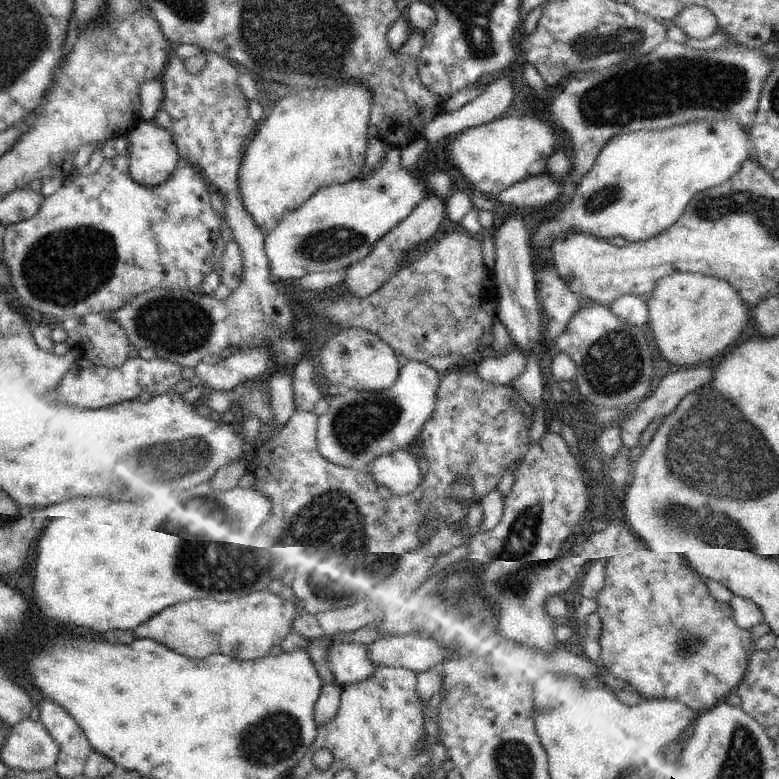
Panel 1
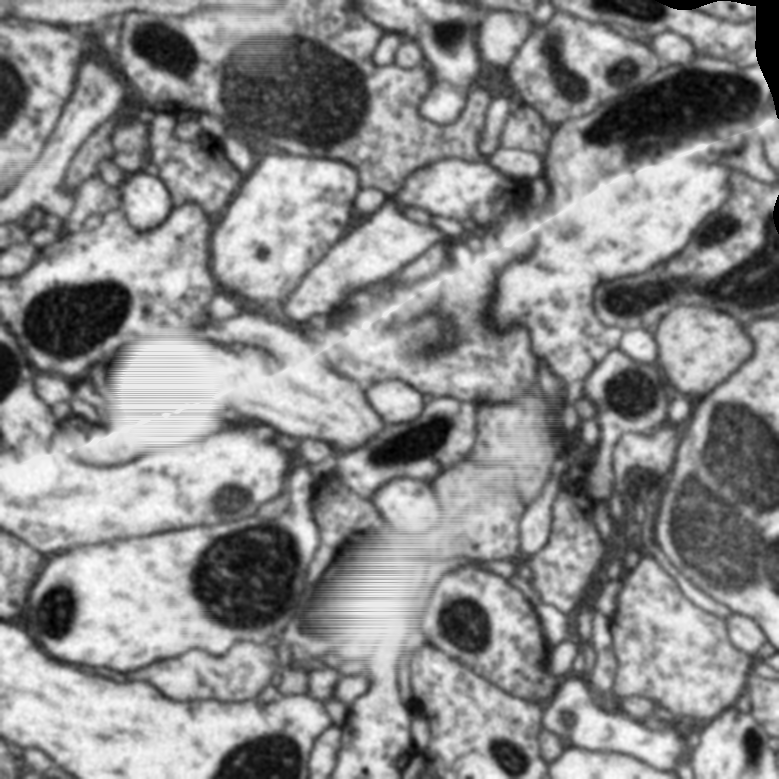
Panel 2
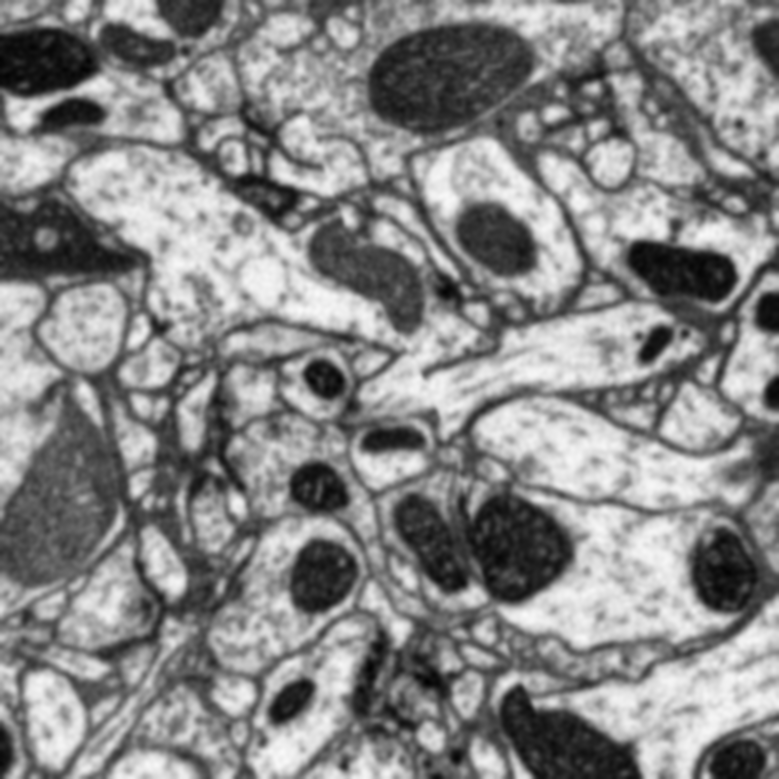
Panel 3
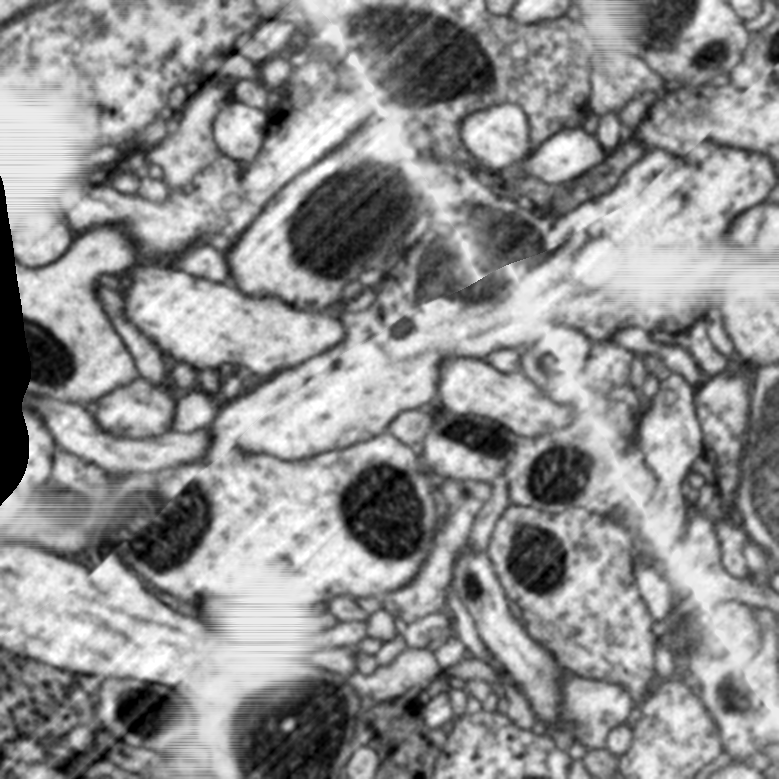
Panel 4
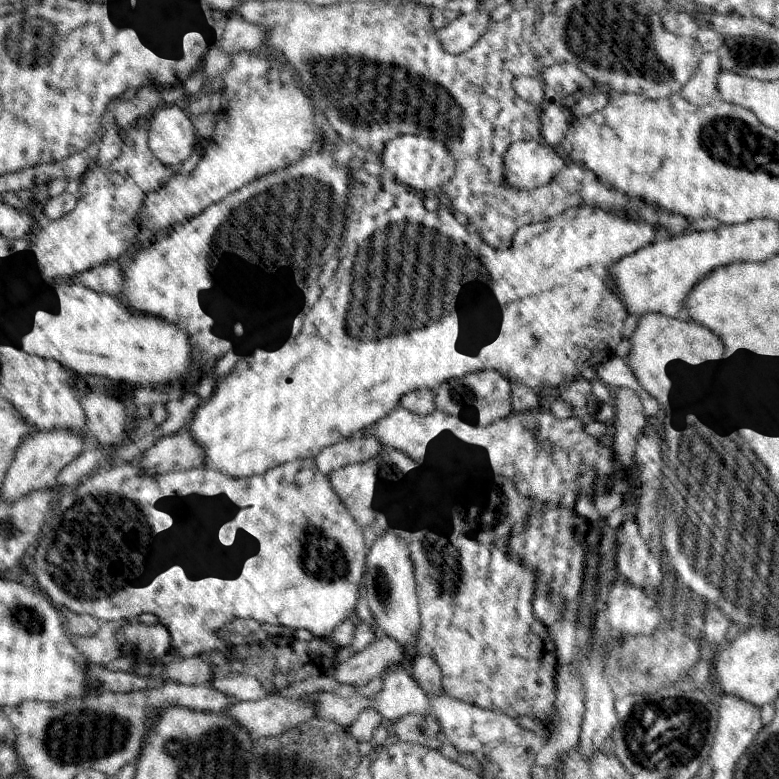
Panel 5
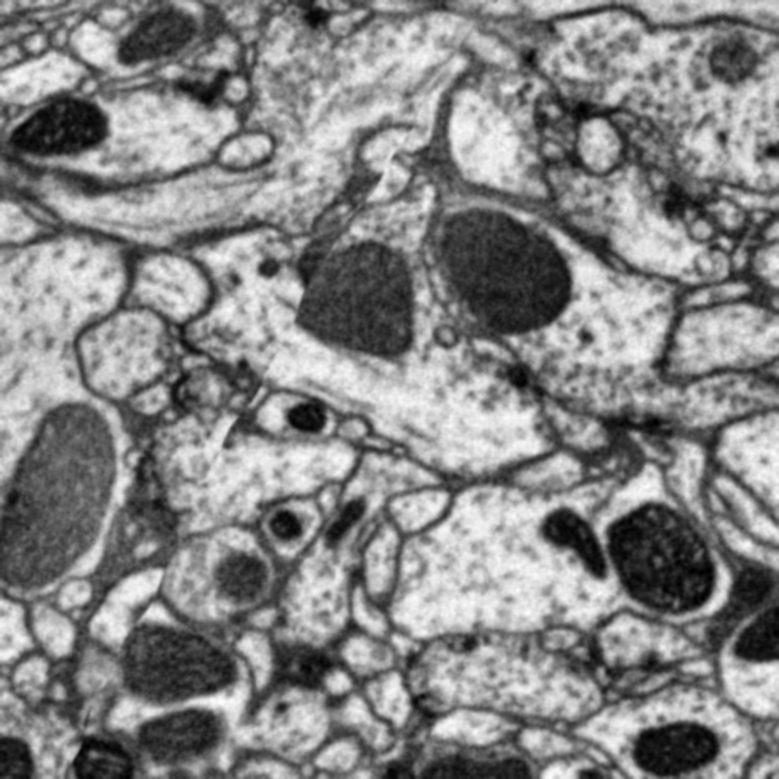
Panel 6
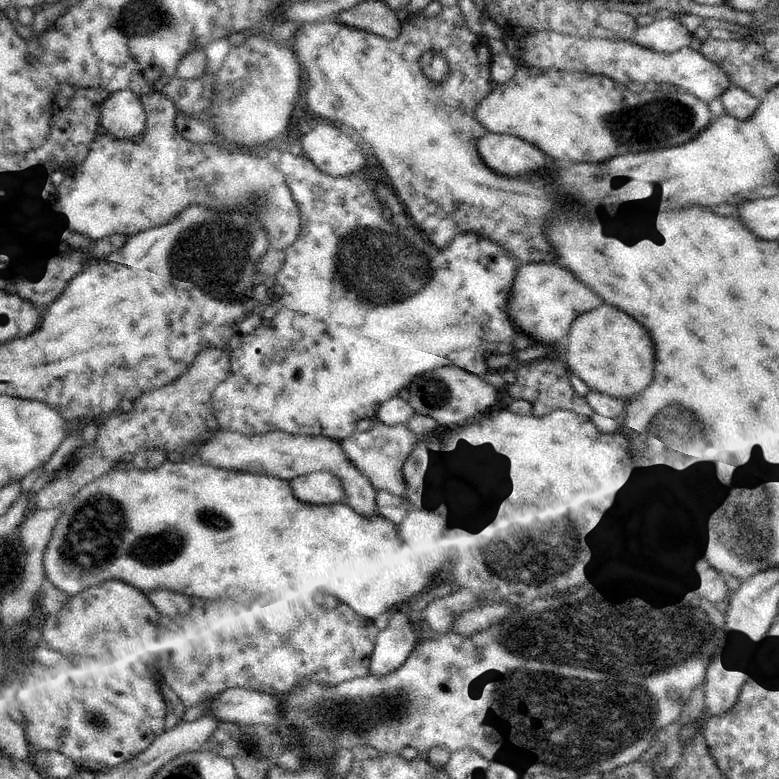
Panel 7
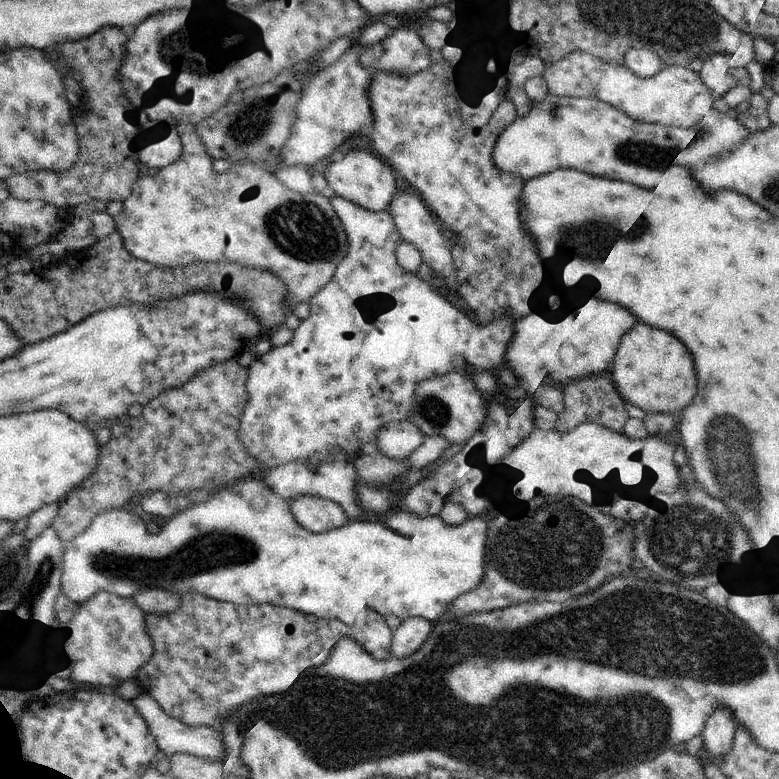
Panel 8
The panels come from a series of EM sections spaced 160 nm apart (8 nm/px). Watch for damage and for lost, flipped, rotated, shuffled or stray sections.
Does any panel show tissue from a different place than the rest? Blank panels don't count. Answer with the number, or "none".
none

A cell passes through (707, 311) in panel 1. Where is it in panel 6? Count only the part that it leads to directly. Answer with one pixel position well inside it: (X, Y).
(127, 351)

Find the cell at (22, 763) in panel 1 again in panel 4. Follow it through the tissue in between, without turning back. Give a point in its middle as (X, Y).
(152, 717)

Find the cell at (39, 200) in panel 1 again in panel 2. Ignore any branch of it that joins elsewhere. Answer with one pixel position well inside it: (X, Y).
(16, 260)

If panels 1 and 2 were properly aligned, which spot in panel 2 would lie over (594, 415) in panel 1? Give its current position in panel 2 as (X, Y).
(621, 439)

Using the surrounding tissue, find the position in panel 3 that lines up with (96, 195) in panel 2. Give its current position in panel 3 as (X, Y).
(661, 156)

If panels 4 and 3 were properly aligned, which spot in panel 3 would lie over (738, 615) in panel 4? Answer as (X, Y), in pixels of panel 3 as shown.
(112, 634)

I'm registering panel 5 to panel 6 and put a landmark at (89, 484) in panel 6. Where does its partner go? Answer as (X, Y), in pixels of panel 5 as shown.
(697, 499)

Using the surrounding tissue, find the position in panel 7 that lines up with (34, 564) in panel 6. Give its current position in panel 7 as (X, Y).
(750, 558)

